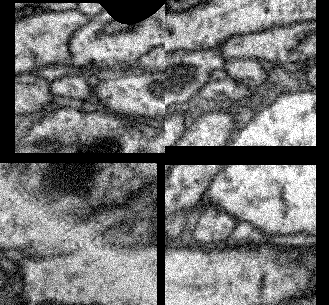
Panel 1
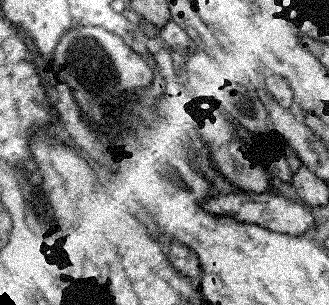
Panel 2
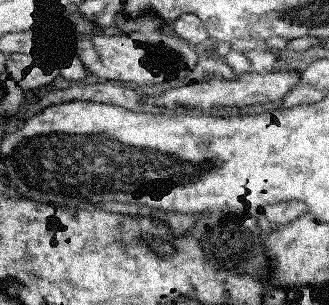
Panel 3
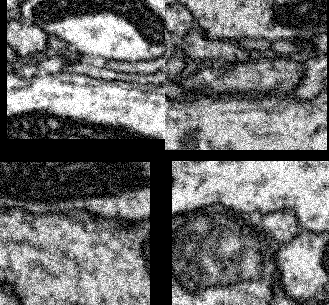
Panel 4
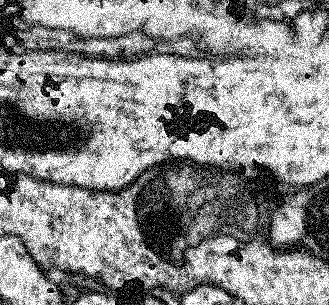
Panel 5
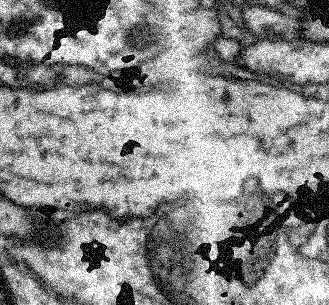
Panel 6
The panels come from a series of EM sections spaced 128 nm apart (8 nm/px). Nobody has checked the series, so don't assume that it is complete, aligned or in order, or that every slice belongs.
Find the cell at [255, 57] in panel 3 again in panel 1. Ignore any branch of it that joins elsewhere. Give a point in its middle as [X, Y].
[249, 72]

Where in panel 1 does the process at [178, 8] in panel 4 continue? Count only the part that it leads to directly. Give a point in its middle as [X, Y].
[160, 59]

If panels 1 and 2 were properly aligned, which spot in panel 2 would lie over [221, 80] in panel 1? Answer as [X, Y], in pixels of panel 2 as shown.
[296, 190]

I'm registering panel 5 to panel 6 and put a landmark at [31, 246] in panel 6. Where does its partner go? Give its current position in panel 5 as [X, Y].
[18, 207]

